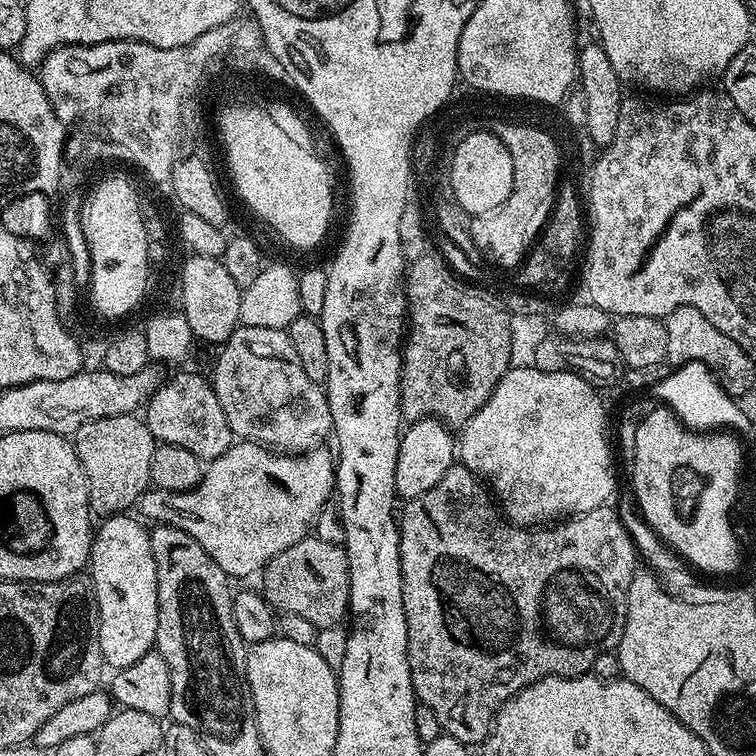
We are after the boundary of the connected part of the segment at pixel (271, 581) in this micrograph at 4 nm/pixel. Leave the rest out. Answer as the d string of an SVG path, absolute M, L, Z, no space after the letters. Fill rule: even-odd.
M309 534L304 539L294 542L282 554L278 554L273 560L265 564L262 569L264 576L264 588L262 594L268 599L269 604L277 613L298 614L299 617L306 618L312 622L316 629L331 628L341 623L340 619L345 619L349 611L348 603L348 559L343 547L339 543L322 541L316 534Z

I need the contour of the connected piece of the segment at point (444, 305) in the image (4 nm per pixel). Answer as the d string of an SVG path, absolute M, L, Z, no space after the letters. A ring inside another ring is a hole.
M436 250L425 251L406 268L406 295L410 323L402 345L404 374L400 378L400 410L409 421L435 418L449 426L463 426L483 406L511 362L511 332L504 316L486 301L479 300L479 287L471 288L467 279L452 271Z

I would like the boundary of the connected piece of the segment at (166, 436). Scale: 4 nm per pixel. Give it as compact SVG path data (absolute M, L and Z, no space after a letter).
M180 372L163 381L152 393L147 405L146 423L161 444L173 444L190 450L201 462L211 462L232 447L234 437L222 414L222 406L211 383L196 372Z

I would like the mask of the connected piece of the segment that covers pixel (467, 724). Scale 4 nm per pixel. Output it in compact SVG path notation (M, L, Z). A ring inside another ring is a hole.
M454 466L450 470L446 470L446 474L442 474L442 482L438 482L430 490L426 490L426 494L415 496L413 500L409 500L403 505L402 515L399 517L398 523L400 526L402 602L406 610L408 647L411 649L412 686L418 693L419 703L423 707L429 708L438 718L441 729L447 735L458 738L458 742L469 746L483 745L494 727L496 711L505 704L507 701L506 694L512 695L514 688L518 689L518 686L525 688L547 676L582 676L591 673L594 658L598 658L598 654L603 652L613 651L616 645L620 643L626 622L626 610L628 609L628 587L632 581L632 575L638 571L638 564L636 564L636 562L638 563L638 553L632 537L624 528L615 507L605 506L589 512L581 512L576 517L569 519L565 523L567 526L552 530L543 536L542 533L536 532L540 530L527 530L520 526L511 526L505 523L489 489L468 468ZM474 634L476 636L478 634L494 636L494 644L498 646L498 650L502 654L500 662L504 662L504 664L494 664L494 668L484 668L492 676L488 676L488 680L482 684L470 682L468 668L464 668L468 664L458 662L458 660L462 660L462 656L458 656L458 644L470 644L470 638Z

